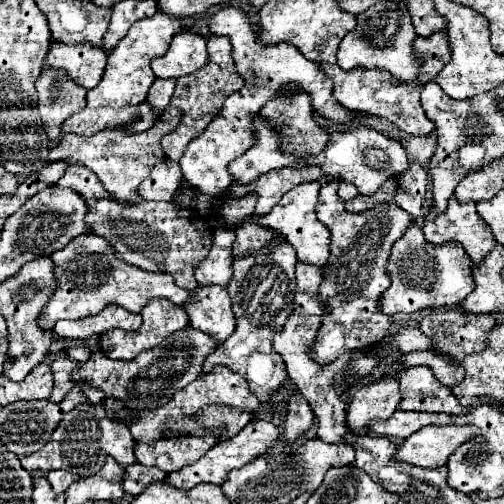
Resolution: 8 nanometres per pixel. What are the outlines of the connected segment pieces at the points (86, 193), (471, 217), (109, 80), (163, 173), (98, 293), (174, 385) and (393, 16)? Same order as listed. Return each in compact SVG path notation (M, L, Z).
M70 165L58 183L60 187L76 189L86 201L94 199L114 199L108 191L104 191L104 185L100 185L98 177L86 169L84 165Z
M450 197L448 201L448 209L444 213L438 213L434 209L434 205L428 207L426 219L424 219L424 237L428 243L432 245L440 245L440 243L448 243L448 241L456 241L464 247L464 251L468 253L468 257L472 259L472 263L480 263L484 255L490 253L490 249L496 247L496 241L488 229L488 225L484 225L482 217L476 211L476 203L460 203L456 197Z
M156 13L154 17L136 21L128 35L110 51L106 73L94 89L88 91L88 107L126 107L126 105L140 105L148 97L148 89L154 83L154 73L150 69L152 57L160 57L168 51L168 45L174 35L178 35L184 29L184 21L176 19L166 13Z
M162 161L158 163L150 177L142 181L138 193L142 199L152 199L152 201L172 201L174 193L178 191L178 183L182 181L180 165L178 161Z
M86 233L70 241L64 249L52 255L52 261L54 281L58 287L38 317L38 325L44 331L52 331L60 319L84 319L96 315L106 305L118 305L130 313L140 313L142 307L156 297L166 297L176 305L182 305L182 301L188 299L188 291L172 285L168 273L144 273L142 269L120 261L114 255L112 245L94 233Z
M190 325L172 333L172 337L164 339L156 349L150 349L146 353L140 353L132 361L114 361L108 359L104 353L96 351L92 353L90 361L78 363L76 373L72 375L72 381L78 383L92 383L94 389L104 391L106 397L114 397L122 401L128 409L146 411L166 405L174 393L184 389L188 383L196 381L202 373L204 359L216 349L218 341L212 339L208 333L192 329Z
M404 3L400 5L372 5L356 17L358 25L350 31L338 49L338 65L346 71L354 67L368 69L384 69L390 71L400 81L412 81L420 73L420 63L416 61L416 53L412 51L412 41L416 39L416 31L410 19L410 13Z

